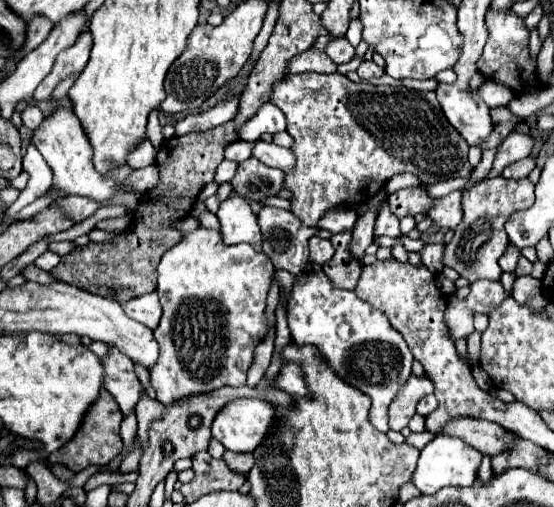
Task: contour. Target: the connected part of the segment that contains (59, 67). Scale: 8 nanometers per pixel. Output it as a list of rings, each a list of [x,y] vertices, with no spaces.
[[[89,31],[81,33],[75,45],[71,45],[69,49],[59,53],[59,57],[57,57],[57,61],[53,65],[53,71],[41,81],[41,85],[35,89],[33,97],[35,99],[49,99],[59,81],[63,81],[67,75],[71,75],[75,71],[83,71],[87,61],[89,61],[91,45],[93,45],[91,33]]]

